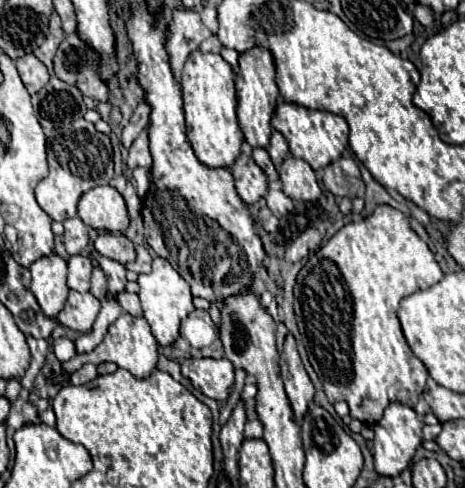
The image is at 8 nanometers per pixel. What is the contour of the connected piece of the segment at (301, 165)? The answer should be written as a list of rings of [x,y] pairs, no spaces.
[[[288,156],[282,162],[280,168],[280,180],[282,180],[282,190],[286,196],[290,196],[292,200],[304,200],[304,202],[314,202],[318,200],[318,196],[322,194],[316,174],[310,168],[308,162]]]

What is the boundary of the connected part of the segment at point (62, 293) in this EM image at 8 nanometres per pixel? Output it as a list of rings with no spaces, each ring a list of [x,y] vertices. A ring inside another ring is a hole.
[[[52,254],[36,260],[30,266],[32,272],[32,294],[36,296],[40,310],[46,318],[58,320],[58,312],[66,304],[66,296],[70,292],[66,284],[66,262]]]

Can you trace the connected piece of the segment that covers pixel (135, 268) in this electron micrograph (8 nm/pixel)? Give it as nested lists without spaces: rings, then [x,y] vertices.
[[[136,246],[136,260],[126,264],[126,268],[136,274],[150,274],[150,270],[152,270],[150,262],[152,262],[152,258],[150,258],[148,250],[144,246]]]

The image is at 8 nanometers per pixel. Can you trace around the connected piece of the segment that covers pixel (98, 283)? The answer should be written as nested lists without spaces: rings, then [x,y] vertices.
[[[94,268],[92,272],[92,286],[90,286],[90,292],[98,298],[98,300],[104,300],[106,298],[106,276],[102,272],[102,268]]]

